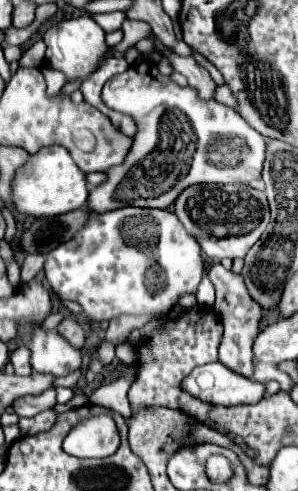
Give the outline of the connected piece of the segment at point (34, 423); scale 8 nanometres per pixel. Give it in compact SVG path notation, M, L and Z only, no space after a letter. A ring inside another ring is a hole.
M51 409L32 418L20 418L18 424L21 436L31 436L39 432L48 431L54 425L57 415L58 413Z

